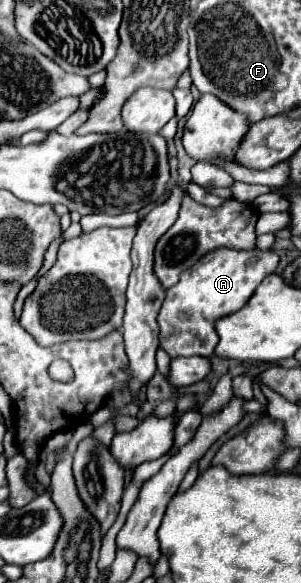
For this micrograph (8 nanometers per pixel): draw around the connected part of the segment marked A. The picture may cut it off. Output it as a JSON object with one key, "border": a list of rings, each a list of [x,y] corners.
{"border":[[[216,249],[202,257],[196,265],[186,269],[176,285],[166,289],[166,299],[158,313],[160,327],[160,349],[164,349],[172,359],[176,357],[212,357],[218,335],[214,323],[238,309],[242,309],[256,285],[270,275],[278,265],[278,255],[274,251],[236,251],[236,249]]]}

